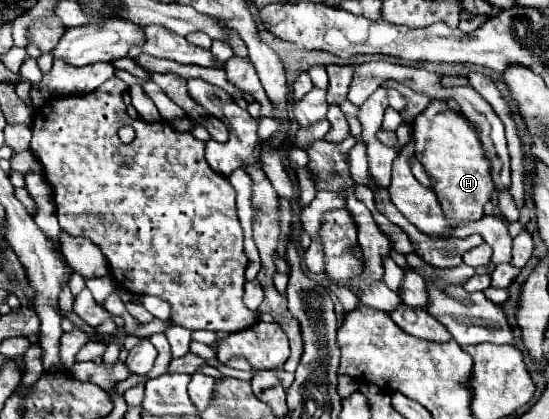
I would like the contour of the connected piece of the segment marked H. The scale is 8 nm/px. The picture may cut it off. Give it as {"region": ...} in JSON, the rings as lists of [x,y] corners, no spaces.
{"region":[[[433,99],[414,119],[412,136],[415,141],[414,157],[427,169],[433,179],[433,191],[443,205],[443,211],[451,221],[475,221],[483,217],[483,207],[495,191],[491,177],[491,161],[485,155],[479,133],[471,127],[471,121],[451,109],[445,101]]]}

